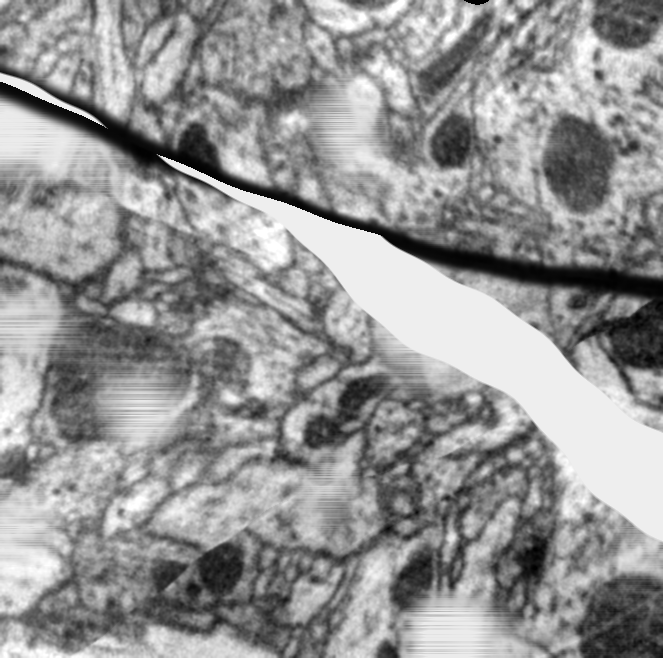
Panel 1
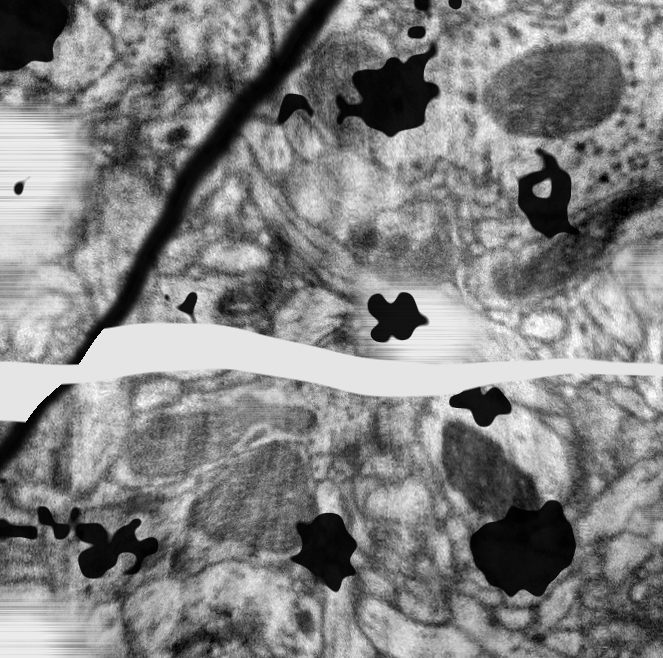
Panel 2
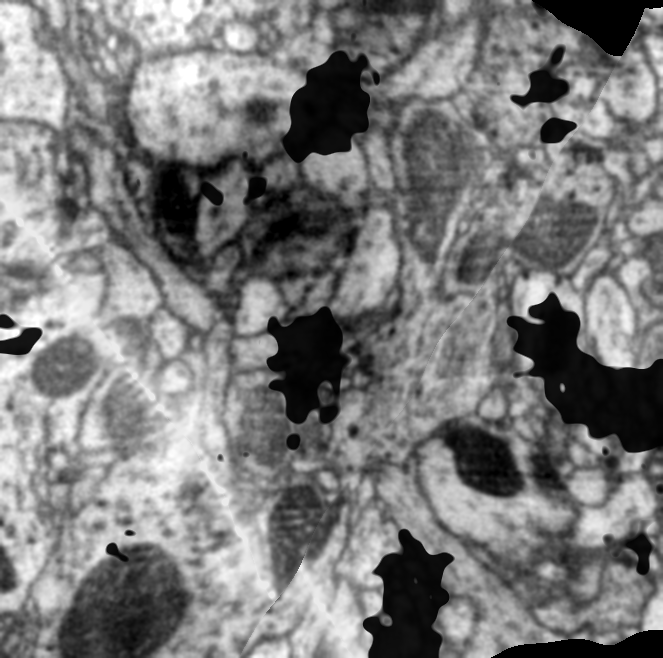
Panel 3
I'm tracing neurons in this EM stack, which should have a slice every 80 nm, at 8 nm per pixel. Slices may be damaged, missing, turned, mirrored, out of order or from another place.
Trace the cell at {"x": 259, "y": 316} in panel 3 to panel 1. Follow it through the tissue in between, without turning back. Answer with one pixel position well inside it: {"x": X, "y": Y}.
{"x": 344, "y": 466}

